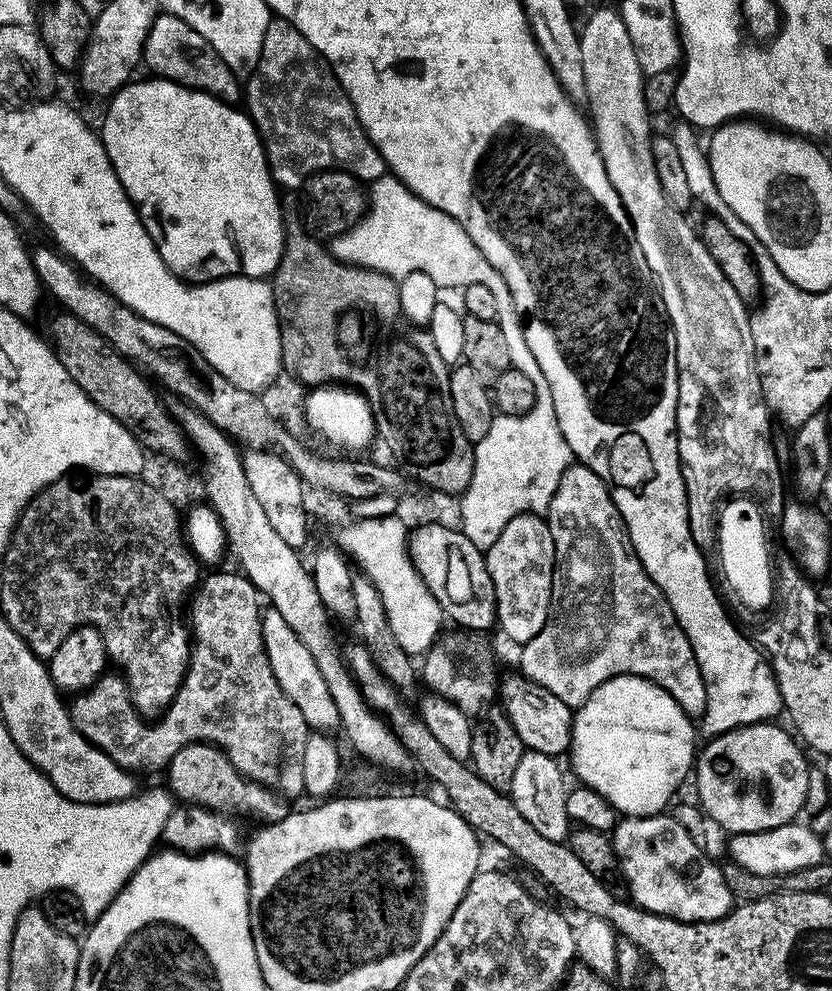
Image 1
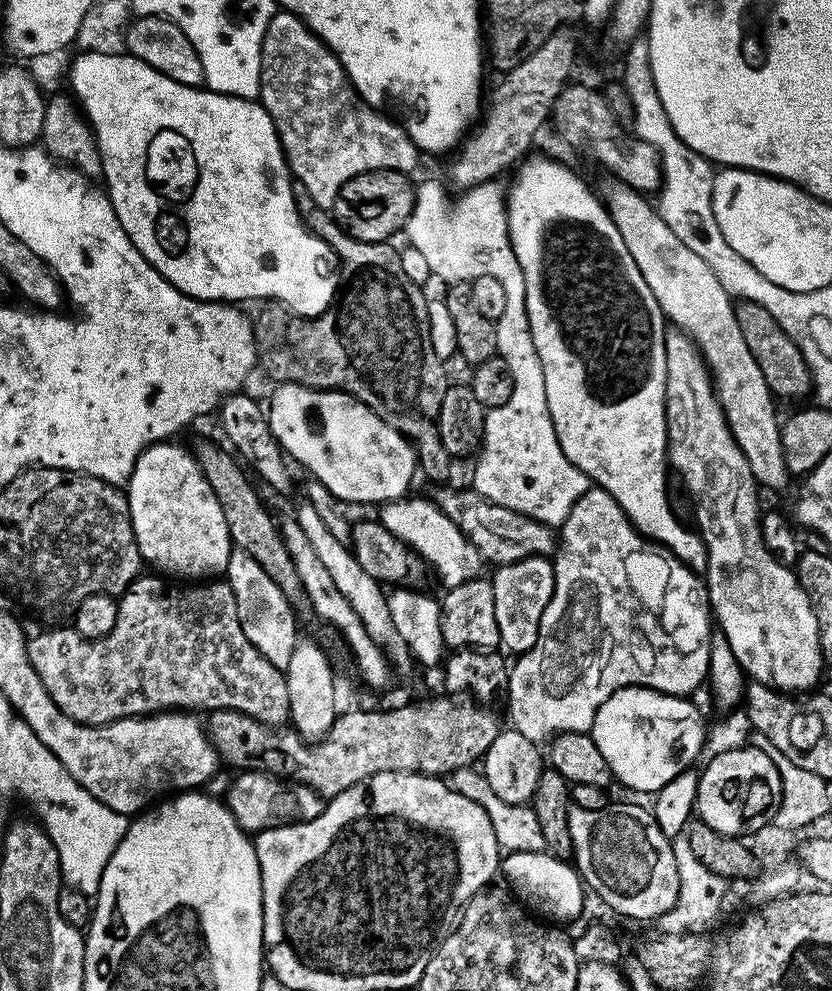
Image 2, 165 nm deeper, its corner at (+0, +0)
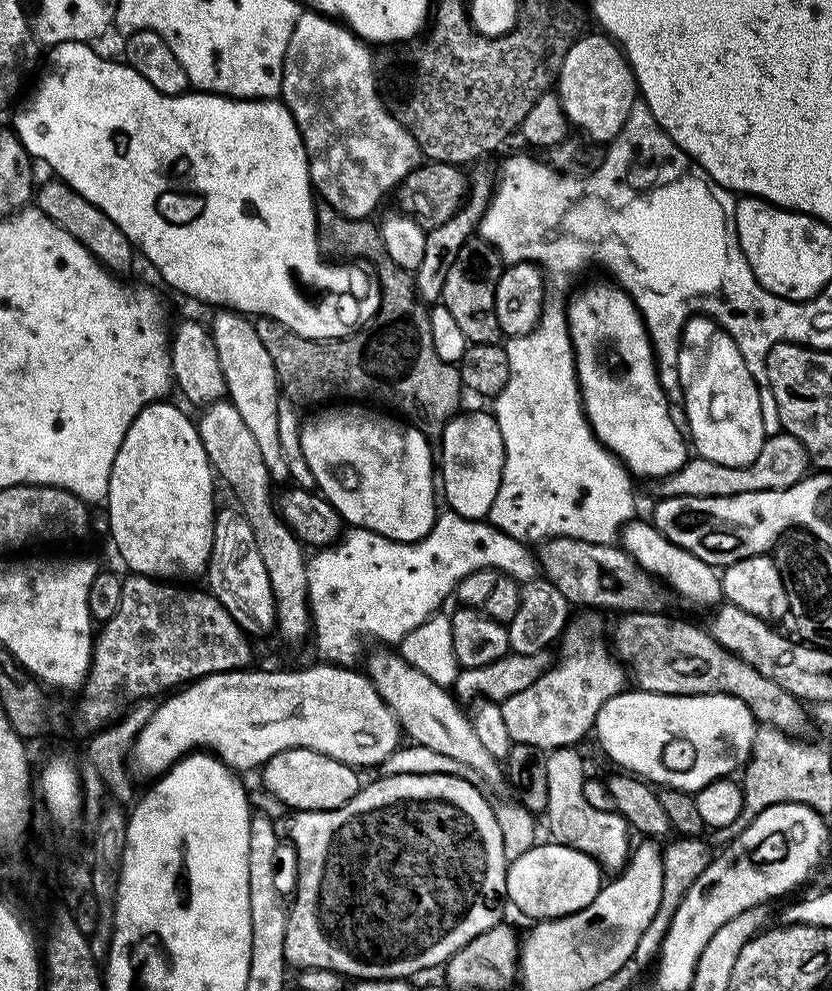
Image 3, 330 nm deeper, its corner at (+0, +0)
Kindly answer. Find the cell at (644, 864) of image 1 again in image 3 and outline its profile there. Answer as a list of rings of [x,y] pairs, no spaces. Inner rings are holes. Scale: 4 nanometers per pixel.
[[[575,747],[557,748],[546,756],[546,786],[548,787],[548,832],[555,843],[589,860],[596,861],[608,874],[616,874],[630,859],[628,832],[630,825],[619,812],[594,810],[586,798],[582,798],[580,756]]]

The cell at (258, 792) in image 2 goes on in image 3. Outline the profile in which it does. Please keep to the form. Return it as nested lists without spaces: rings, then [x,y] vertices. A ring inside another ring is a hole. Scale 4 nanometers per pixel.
[[[291,748],[285,752],[274,754],[262,766],[264,772],[264,784],[284,804],[289,804],[292,810],[302,812],[325,812],[341,808],[350,798],[354,798],[362,787],[362,780],[356,777],[357,769],[351,764],[343,764],[326,754],[318,754],[314,750],[305,748]]]

